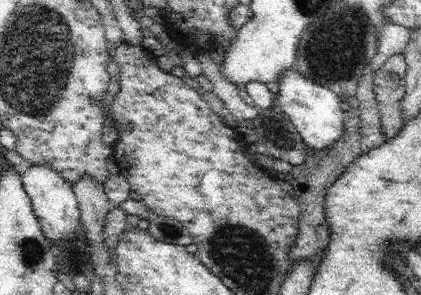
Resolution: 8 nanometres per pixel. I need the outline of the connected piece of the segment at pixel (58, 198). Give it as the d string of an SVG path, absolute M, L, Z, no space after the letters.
M49 163L31 164L21 176L21 182L25 192L31 198L33 212L49 242L60 244L75 239L81 224L81 212L79 212L79 204L77 204L71 183L61 177L61 174Z

